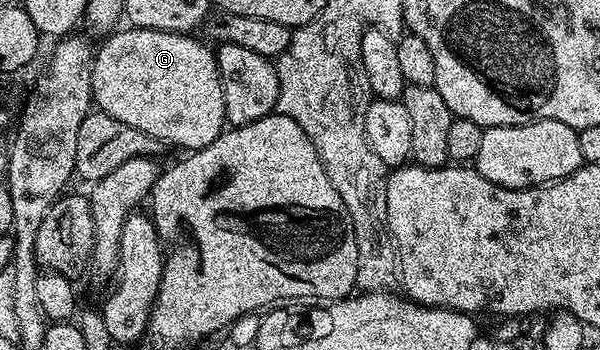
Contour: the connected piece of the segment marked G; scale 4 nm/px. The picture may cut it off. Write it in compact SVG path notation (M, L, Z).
M125 29L111 33L103 41L107 42L97 47L92 68L93 105L108 116L158 138L163 144L171 142L179 146L182 152L193 152L212 144L212 140L219 138L227 125L224 88L215 51L205 41L197 42L189 33Z

